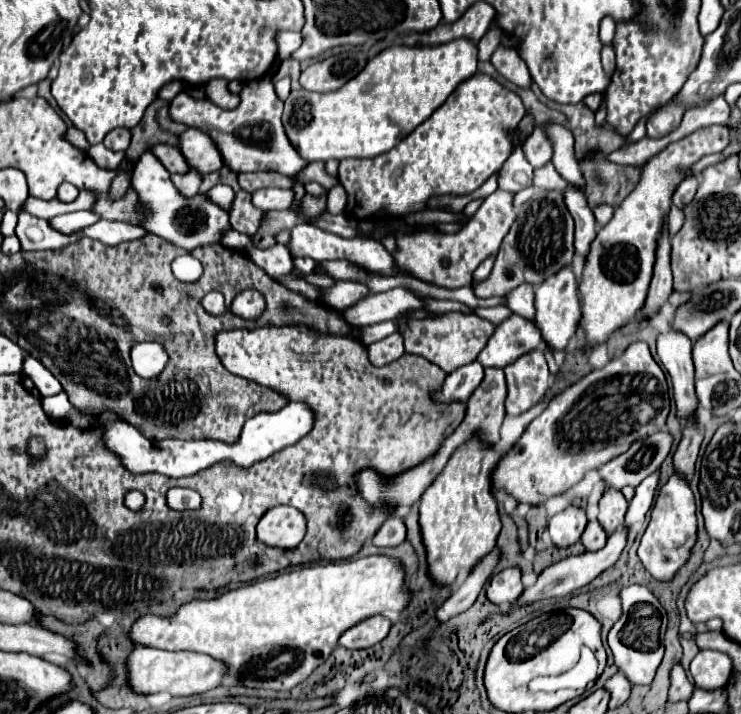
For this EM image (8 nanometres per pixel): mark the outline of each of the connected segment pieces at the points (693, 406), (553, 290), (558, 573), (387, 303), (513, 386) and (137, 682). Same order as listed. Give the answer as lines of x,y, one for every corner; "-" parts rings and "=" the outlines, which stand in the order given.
672,325
656,339
658,357
670,373
674,387
674,401
680,419
696,415
698,399
694,391
694,365
692,365
692,341
=
568,265
566,269
560,269
556,275
548,277
544,283
536,287
534,321
542,331
542,339
552,349
564,349
578,329
578,319
580,319
580,305
578,305
578,293
576,293
576,277
572,273
572,265
=
620,527
614,535
608,537
606,547
602,547
600,551
596,551
596,553
582,553
582,555
566,557
566,559
562,559
562,561
558,561
558,563
552,563
550,567
546,567
546,569
538,575
538,579
536,579
536,583
534,583
532,587
524,589
524,593
520,595
520,599
514,601
514,603
508,607
508,611
516,609
516,607
526,607
526,605
530,605
530,603
534,603
534,601
542,601
542,599
564,597
564,595
568,595
568,593
572,593
572,591
584,587
584,585
588,585
594,577
598,577
602,571
606,571
608,567
612,567
612,565
616,563
616,559
620,557
624,545
626,545
626,529
=
396,287
384,293
366,295
364,301
358,301
356,305
344,311
344,319
354,327
366,327
366,325
390,321
392,317
396,317
396,313
400,315
408,309
412,311
422,309
422,301
414,293
=
534,349
524,357
518,357
512,365
504,367
506,381
508,381
508,399
506,399
506,413
520,415
536,405
546,389
548,389
548,365
544,353
=
136,647
128,657
128,669
130,669
130,683
134,691
146,695
168,691
172,697
196,695
196,693
216,689
218,685
222,685
224,677
228,675
228,665
224,665
224,661
216,661
208,657
206,653
192,653
192,651
172,653
164,649
152,649
152,647

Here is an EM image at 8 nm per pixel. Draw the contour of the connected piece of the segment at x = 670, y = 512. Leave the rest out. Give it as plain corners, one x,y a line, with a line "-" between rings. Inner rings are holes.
674,473
660,489
650,513
650,523
638,547
638,557
642,559
644,567
652,573
652,577
660,581
668,581
686,563
690,549
696,543
696,505
694,503
696,501
688,485
688,479
680,473

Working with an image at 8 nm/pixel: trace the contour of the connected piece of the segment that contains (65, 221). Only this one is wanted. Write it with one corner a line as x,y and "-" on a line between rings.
74,211
68,215
54,217
50,223
56,225
56,229
62,229
62,233
72,233
76,229
82,229
86,225
96,223
96,217
94,217
94,211

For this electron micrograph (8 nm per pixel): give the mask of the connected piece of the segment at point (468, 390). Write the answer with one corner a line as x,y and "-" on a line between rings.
478,361
462,365
460,369
448,373
440,389
432,391
430,397
436,403
454,403
454,401
464,403
472,395
472,391
480,385
482,377
484,377
484,367

